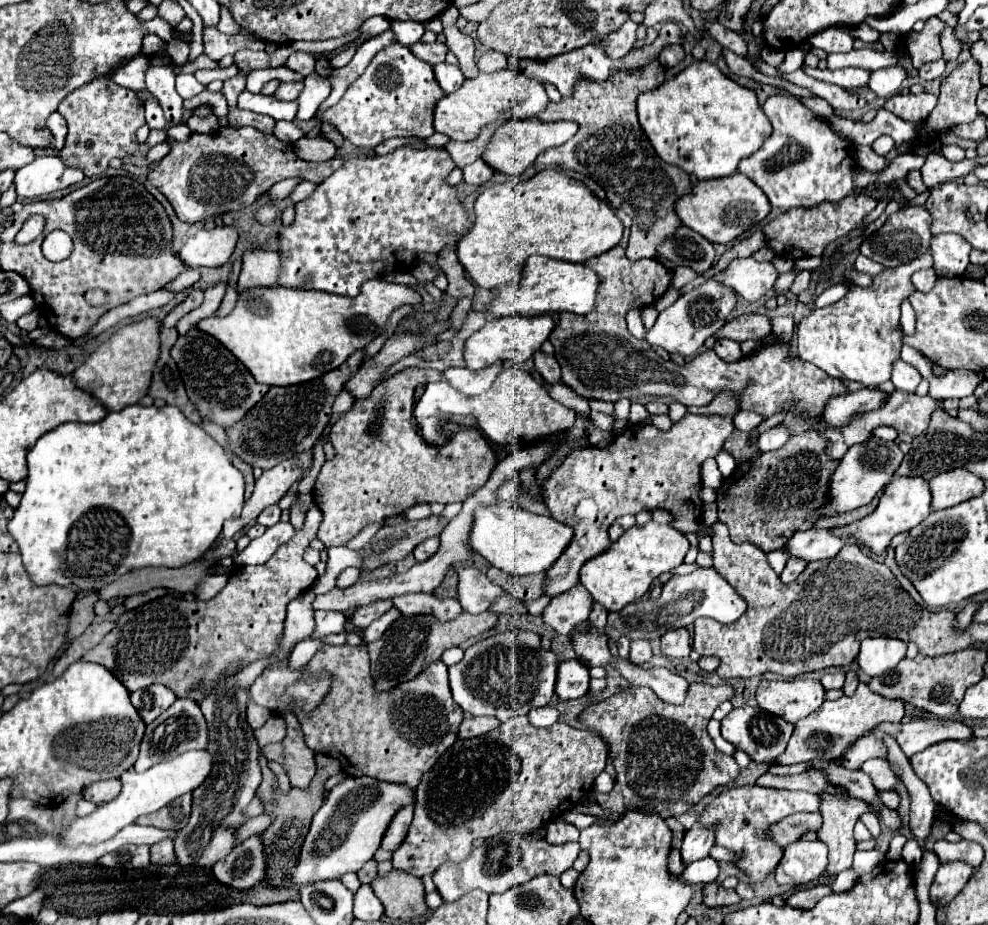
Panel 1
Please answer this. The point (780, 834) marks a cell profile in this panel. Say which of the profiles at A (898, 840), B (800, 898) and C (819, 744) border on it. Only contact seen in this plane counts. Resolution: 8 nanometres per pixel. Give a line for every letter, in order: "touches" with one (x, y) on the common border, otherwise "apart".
A: apart
B: apart
C: apart

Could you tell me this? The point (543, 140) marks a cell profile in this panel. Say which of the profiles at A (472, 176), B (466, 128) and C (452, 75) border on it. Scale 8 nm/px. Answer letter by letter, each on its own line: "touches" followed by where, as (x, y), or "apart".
A: touches (489, 165)
B: touches (520, 119)
C: apart

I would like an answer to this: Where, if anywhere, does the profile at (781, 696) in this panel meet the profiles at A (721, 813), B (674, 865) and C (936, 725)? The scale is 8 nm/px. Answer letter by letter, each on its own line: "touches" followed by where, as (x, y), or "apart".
A: apart
B: apart
C: apart

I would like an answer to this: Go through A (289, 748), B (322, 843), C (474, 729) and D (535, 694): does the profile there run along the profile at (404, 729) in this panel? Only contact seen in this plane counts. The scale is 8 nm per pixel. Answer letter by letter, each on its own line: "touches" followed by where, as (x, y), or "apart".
A: touches (303, 733)
B: touches (381, 780)
C: touches (459, 726)
D: touches (451, 693)

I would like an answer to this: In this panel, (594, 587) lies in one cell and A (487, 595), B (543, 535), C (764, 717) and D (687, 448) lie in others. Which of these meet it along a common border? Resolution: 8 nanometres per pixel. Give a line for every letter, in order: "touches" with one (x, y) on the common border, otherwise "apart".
A: apart
B: apart
C: apart
D: touches (590, 560)

